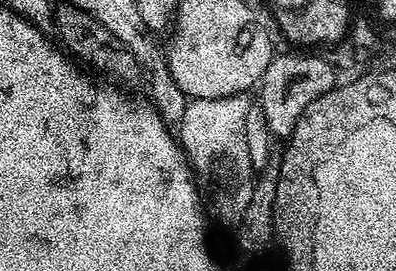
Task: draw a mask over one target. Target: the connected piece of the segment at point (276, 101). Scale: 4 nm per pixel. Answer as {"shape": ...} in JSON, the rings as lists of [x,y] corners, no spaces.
{"shape":[[[280,54],[273,56],[258,87],[258,94],[260,93],[258,103],[269,123],[269,131],[273,138],[287,139],[291,137],[297,120],[304,114],[306,106],[335,88],[338,81],[337,70],[327,58],[320,57]]]}

